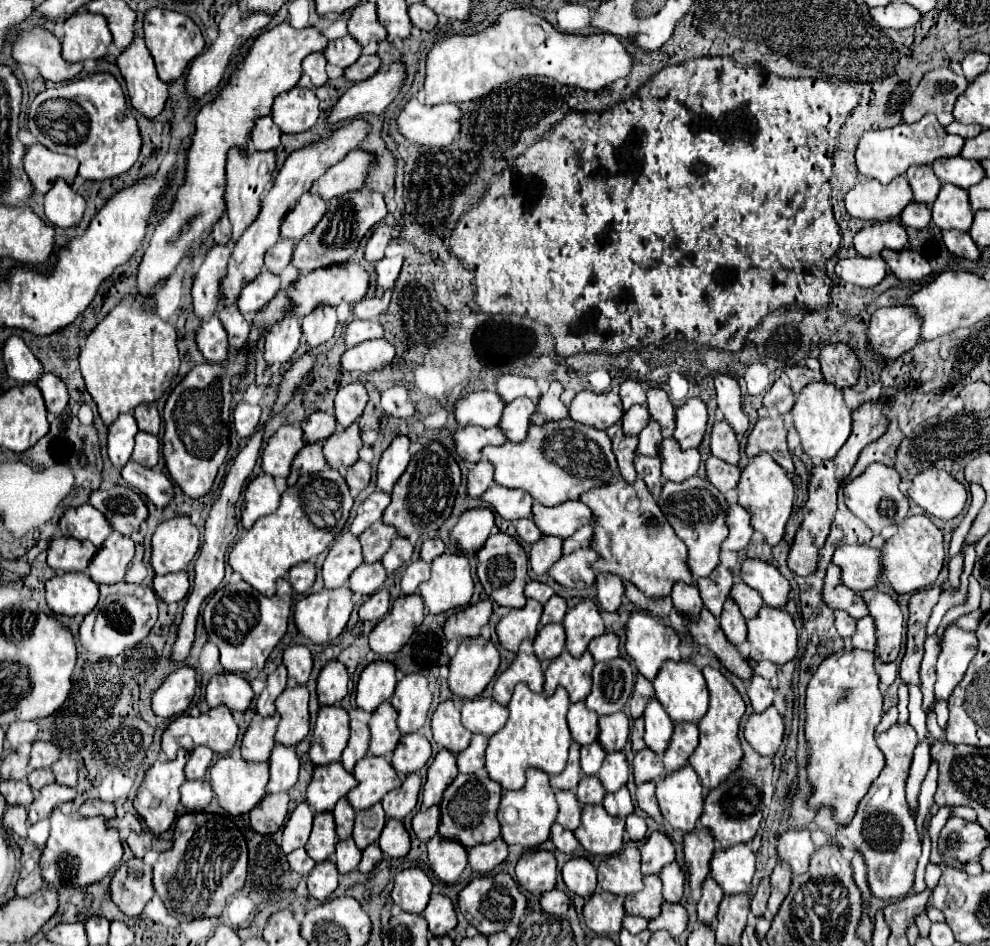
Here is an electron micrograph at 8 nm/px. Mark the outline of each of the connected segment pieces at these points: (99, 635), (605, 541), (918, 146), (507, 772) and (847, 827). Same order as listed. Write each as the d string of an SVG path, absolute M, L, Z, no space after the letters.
M118 582L112 586L100 586L100 600L94 608L94 612L90 612L78 630L78 638L80 644L98 656L104 658L112 658L118 656L120 652L124 652L126 648L136 646L142 638L148 636L150 628L156 622L156 594L152 588L142 586L142 584L126 584L126 582Z
M624 482L608 484L610 488L598 488L592 492L584 492L580 500L588 504L596 516L594 528L594 542L592 548L602 556L594 568L596 572L610 572L620 576L626 582L638 586L648 598L664 598L670 596L674 582L688 582L692 584L692 570L688 566L688 548L676 536L674 528L664 518L662 510L658 508L654 496L644 488L640 492L640 506L638 510L630 512L618 502L618 492L622 490Z
M926 114L922 120L918 120L914 124L902 122L894 128L866 132L858 142L856 166L858 166L860 174L876 178L880 184L888 184L892 178L904 174L914 164L932 164L938 158L960 156L962 146L964 146L964 138L946 134L944 128L938 124L936 116Z
M518 684L508 704L510 718L506 726L490 738L490 746L486 750L488 776L492 776L492 780L496 780L506 790L518 790L524 786L526 776L522 774L530 766L540 768L550 776L560 774L566 766L568 748L572 744L570 730L566 724L568 706L570 698L564 688L556 688L552 696L546 696L542 692L532 692L526 684Z
M894 724L888 732L878 736L878 748L886 758L886 766L880 772L880 776L872 782L868 794L860 800L852 822L838 826L836 830L836 842L842 848L850 846L852 850L860 850L864 854L868 866L870 890L880 900L902 898L910 892L914 884L914 872L920 858L920 840L918 840L914 816L906 802L904 784L916 744L918 738L910 724L902 724L902 726Z

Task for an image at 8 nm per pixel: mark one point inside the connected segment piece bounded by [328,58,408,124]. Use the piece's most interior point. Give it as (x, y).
(371, 96)

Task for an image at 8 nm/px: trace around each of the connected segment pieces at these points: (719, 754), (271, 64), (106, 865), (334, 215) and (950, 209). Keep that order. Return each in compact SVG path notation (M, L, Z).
M702 668L702 674L708 682L708 690L710 690L710 708L704 716L704 720L700 720L698 728L700 728L700 744L694 750L694 754L690 756L690 764L696 770L702 786L706 790L718 788L732 772L736 772L740 768L742 762L742 746L740 746L740 738L738 738L738 728L740 728L740 718L744 716L746 704L742 700L742 696L738 694L738 690L722 676L720 670L716 668Z
M288 22L274 26L272 30L260 32L252 46L246 50L244 60L232 70L228 84L218 96L204 104L194 118L192 144L186 150L186 178L174 196L166 216L154 228L150 244L138 266L136 286L140 296L166 282L178 268L178 264L192 252L206 232L212 232L216 222L226 212L226 156L230 148L246 148L250 142L252 128L262 116L270 116L270 108L276 96L292 90L302 76L304 56L324 50L328 40L314 28L296 30Z
M56 808L50 816L50 822L52 822L50 838L40 858L44 880L64 880L68 884L86 886L102 880L104 876L108 876L112 870L118 868L122 858L122 844L118 832L106 828L104 816L94 818L84 818L78 814L66 816Z
M368 188L330 198L330 200L326 200L326 204L328 204L328 210L322 216L322 220L316 224L316 228L308 236L304 236L304 240L300 240L296 244L292 264L298 270L312 272L322 266L348 262L350 256L358 250L360 240L370 232L370 228L374 224L382 222L388 214L386 204L384 204L384 194L376 192L376 190L368 190Z
M944 184L932 206L932 220L942 230L954 228L968 232L972 224L968 192L964 188L956 188L954 184Z

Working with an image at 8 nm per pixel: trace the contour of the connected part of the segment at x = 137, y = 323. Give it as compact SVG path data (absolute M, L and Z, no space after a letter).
M134 298L122 300L86 338L80 350L80 372L86 390L98 406L106 426L120 414L132 412L140 404L152 404L164 396L178 374L180 358L174 328L160 320L156 312L132 308Z

